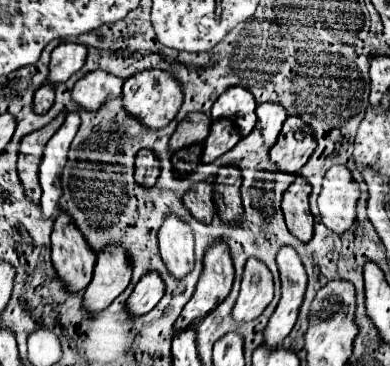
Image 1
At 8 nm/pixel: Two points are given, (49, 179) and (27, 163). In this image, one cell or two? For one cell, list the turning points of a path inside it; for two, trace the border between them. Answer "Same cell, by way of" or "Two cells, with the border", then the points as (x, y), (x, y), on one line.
Two cells, with the border (39, 204), (42, 190), (38, 179), (38, 171), (43, 152), (48, 141), (64, 124), (67, 115)

